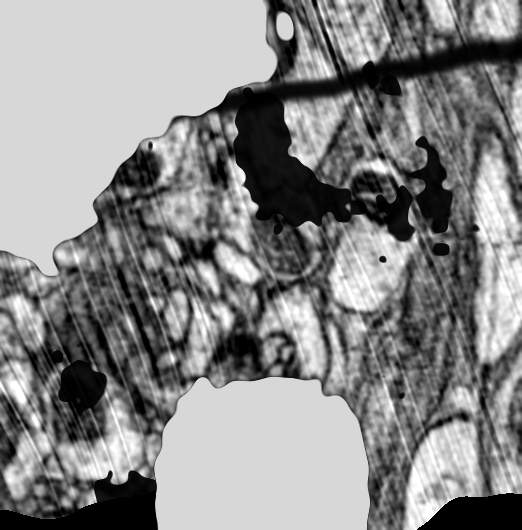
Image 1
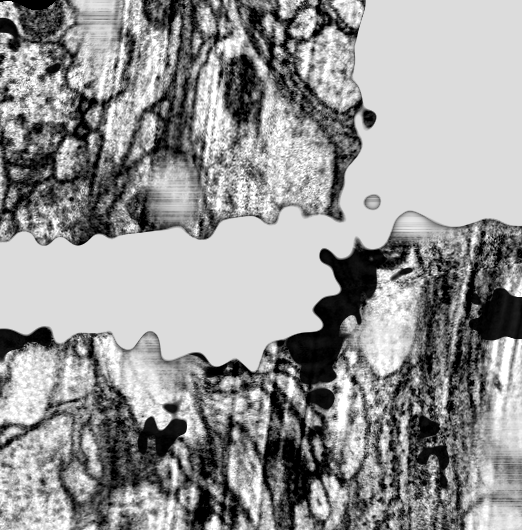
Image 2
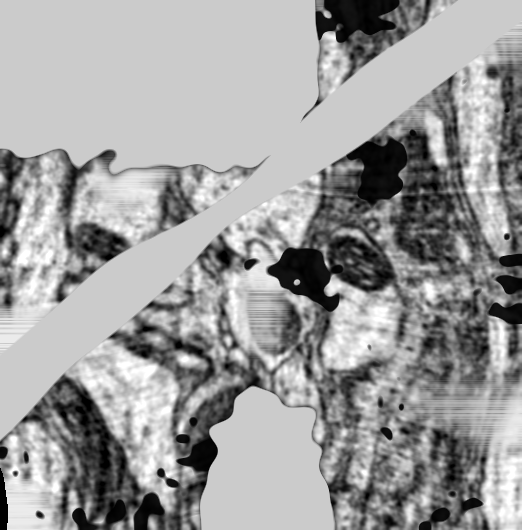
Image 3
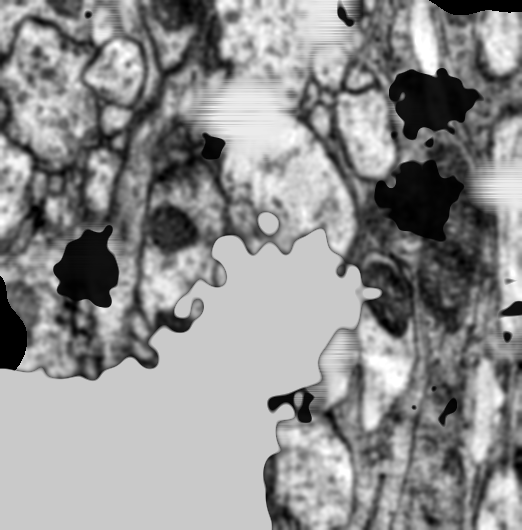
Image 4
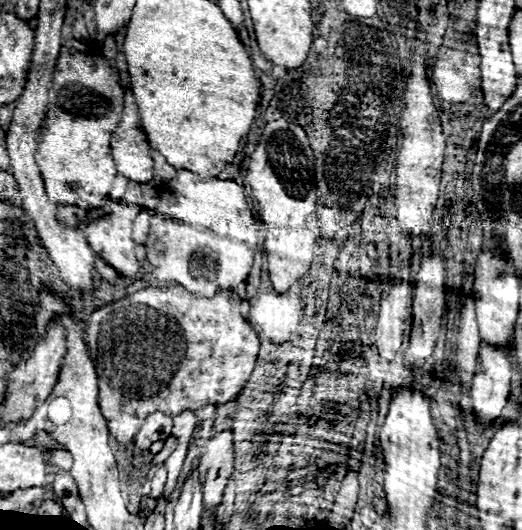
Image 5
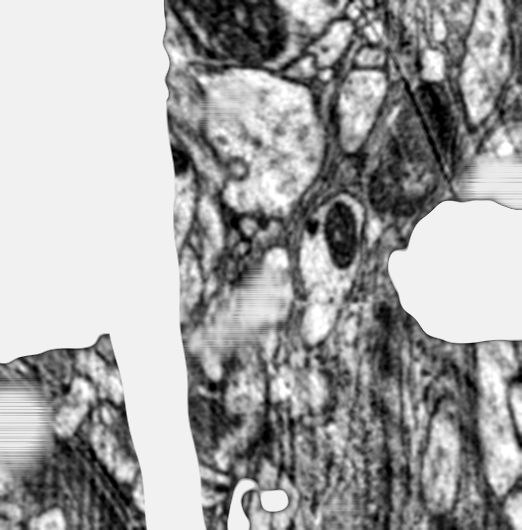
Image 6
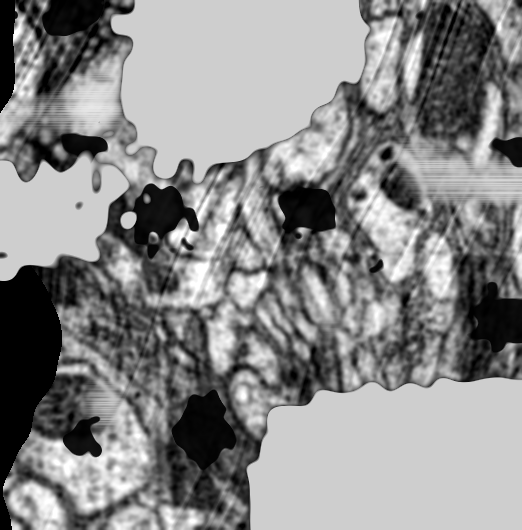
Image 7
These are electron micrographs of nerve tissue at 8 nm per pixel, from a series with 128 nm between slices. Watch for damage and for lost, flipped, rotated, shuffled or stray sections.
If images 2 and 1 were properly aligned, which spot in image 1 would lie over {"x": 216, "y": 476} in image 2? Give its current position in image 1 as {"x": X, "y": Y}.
{"x": 164, "y": 397}

